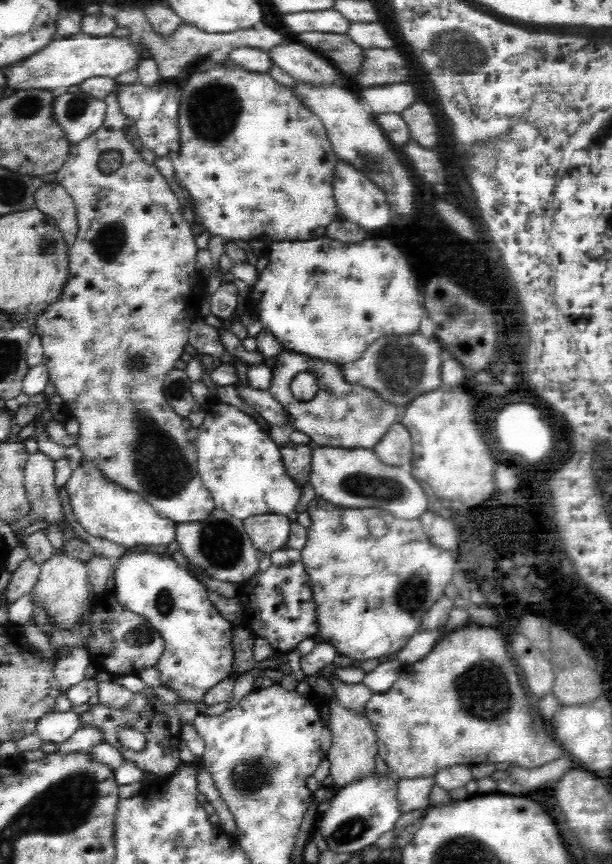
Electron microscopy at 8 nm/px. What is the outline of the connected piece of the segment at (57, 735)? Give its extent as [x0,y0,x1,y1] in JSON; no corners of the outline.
[35,711,80,744]

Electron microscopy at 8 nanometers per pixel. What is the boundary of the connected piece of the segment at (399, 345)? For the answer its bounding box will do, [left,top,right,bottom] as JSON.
[339,333,442,418]

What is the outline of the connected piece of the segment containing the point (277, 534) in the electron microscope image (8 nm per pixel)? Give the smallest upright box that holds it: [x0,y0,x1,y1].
[243,515,291,555]

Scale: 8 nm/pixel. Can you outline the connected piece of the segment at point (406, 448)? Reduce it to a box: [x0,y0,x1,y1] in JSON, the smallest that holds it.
[373,420,413,467]

